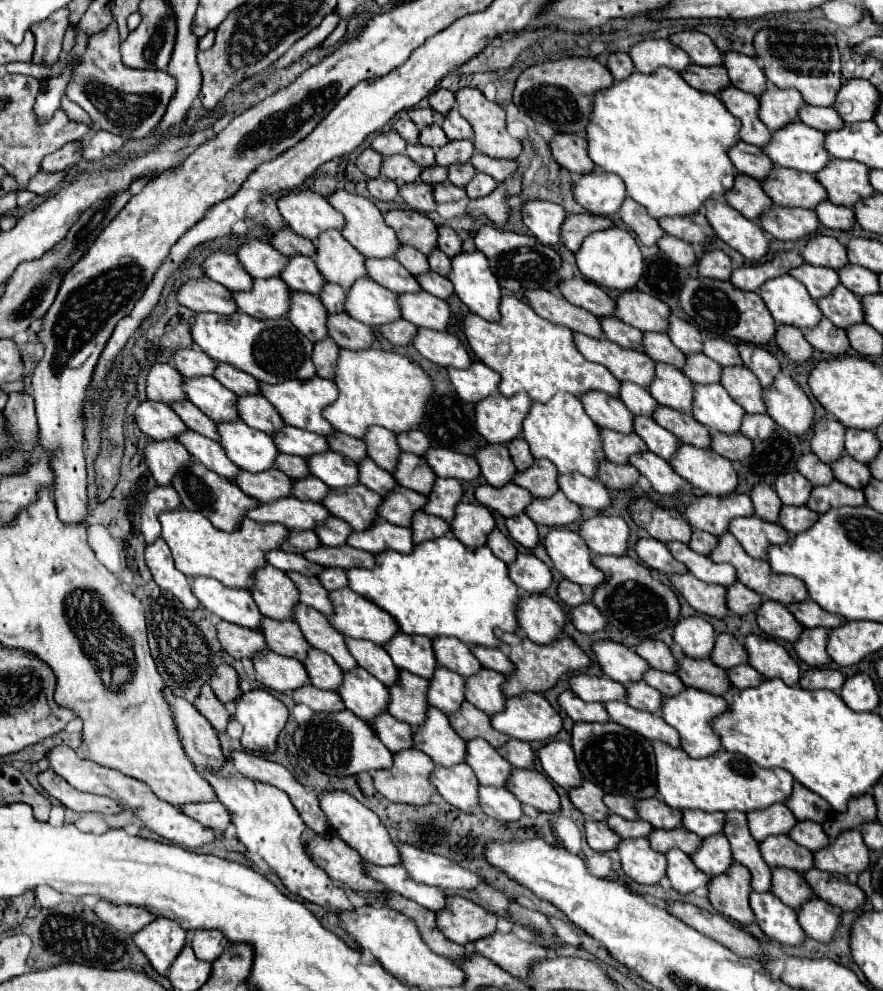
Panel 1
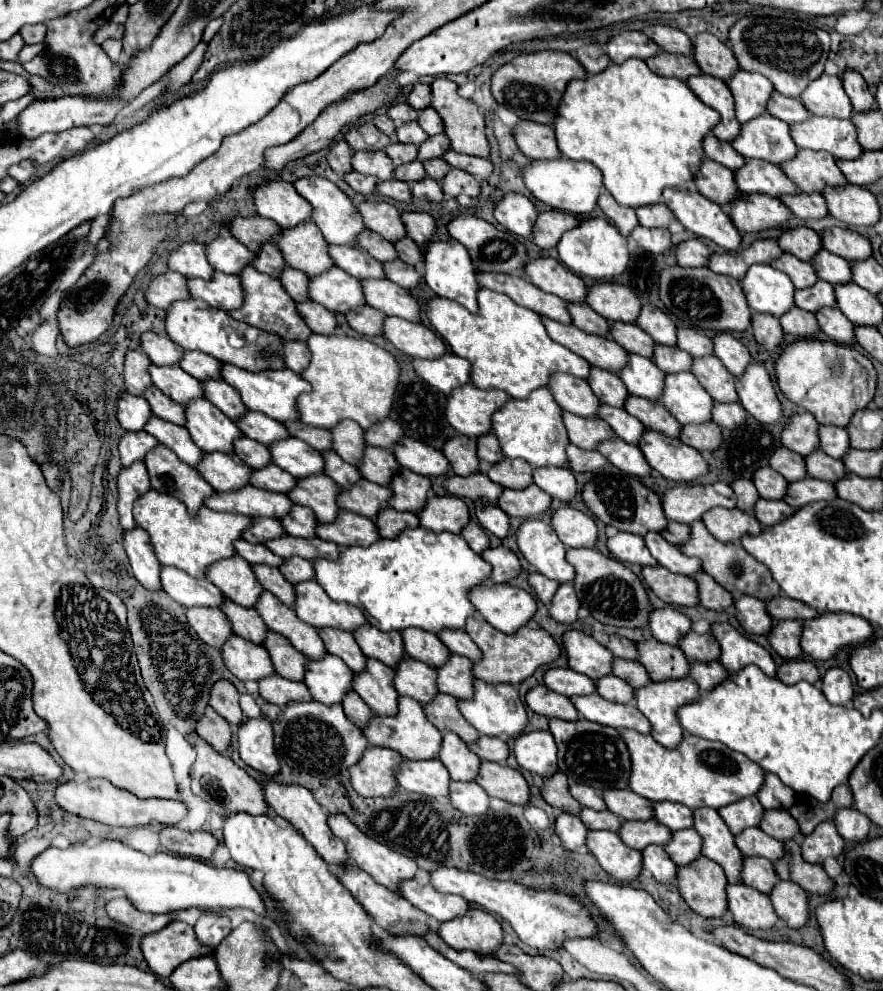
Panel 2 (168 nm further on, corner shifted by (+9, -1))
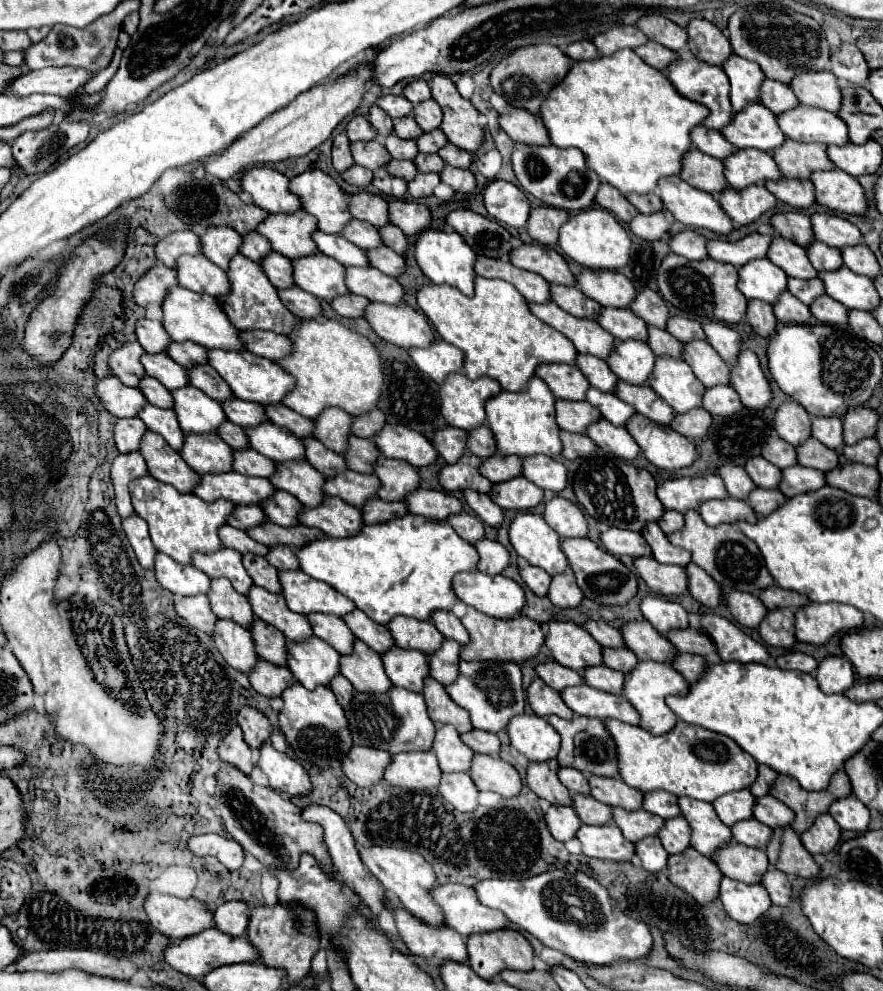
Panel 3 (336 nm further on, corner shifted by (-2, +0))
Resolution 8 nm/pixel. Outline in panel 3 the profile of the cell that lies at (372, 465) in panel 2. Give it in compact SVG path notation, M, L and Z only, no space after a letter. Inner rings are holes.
M349 436L347 452L343 454L349 470L363 472L363 474L373 474L373 466L375 466L375 460L377 460L375 456L379 456L379 450L375 448L373 440L359 438L359 436Z

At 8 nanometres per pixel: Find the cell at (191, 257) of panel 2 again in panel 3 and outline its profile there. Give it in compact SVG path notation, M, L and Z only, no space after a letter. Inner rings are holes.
M191 230L171 232L155 244L157 262L161 262L169 268L175 268L175 262L181 254L201 254L199 236L193 234Z

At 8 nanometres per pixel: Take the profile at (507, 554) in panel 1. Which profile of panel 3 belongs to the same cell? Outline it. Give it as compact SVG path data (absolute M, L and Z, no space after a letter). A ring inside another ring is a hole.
M459 512L459 514L455 514L455 516L449 516L447 522L453 526L453 530L455 530L463 540L467 540L467 542L471 542L471 544L477 542L477 540L481 540L481 538L485 536L483 524L481 524L475 516L471 516L471 514L467 514L467 512Z

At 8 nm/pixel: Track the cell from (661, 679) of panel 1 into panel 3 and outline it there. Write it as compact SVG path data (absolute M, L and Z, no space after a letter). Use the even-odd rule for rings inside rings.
M603 648L603 664L625 674L635 668L637 656L629 648Z

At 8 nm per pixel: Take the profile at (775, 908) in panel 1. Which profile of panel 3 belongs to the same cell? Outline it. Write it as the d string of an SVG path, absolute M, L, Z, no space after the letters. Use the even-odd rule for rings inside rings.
M725 876L719 886L719 902L725 912L741 924L753 924L771 906L771 900L761 884L735 882Z

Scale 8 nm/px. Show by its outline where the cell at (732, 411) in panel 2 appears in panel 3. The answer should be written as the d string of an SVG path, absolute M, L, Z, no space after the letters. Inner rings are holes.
M713 386L707 388L703 394L703 404L707 412L717 414L717 416L731 416L743 408L737 392L731 386Z

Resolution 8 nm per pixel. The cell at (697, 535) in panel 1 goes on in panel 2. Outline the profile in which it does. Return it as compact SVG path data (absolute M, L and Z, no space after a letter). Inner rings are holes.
M668 523L668 529L662 531L662 537L676 547L684 545L684 541L688 541L688 535L690 535L690 527L684 523Z

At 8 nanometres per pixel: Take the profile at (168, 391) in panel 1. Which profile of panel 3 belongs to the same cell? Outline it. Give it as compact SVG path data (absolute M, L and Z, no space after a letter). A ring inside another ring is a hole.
M125 342L109 356L111 374L117 376L125 386L137 386L139 380L145 376L145 370L139 362L143 348L137 342Z

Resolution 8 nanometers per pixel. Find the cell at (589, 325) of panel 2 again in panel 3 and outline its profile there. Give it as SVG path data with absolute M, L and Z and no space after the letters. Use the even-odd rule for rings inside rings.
M551 284L551 300L577 318L593 318L601 308L599 304L595 304L595 300L589 300L577 286Z

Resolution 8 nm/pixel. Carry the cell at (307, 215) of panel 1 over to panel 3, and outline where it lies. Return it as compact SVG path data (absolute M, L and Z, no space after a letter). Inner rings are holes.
M269 166L249 168L241 176L241 188L247 192L255 206L269 214L291 214L301 210L299 198L289 192L289 178Z

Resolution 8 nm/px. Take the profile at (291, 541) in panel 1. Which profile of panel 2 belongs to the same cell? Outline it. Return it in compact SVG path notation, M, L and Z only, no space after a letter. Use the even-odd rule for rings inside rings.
M258 517L254 519L254 525L244 533L244 539L248 543L266 543L272 539L280 539L284 537L284 527L280 525L280 521L272 521L268 517Z

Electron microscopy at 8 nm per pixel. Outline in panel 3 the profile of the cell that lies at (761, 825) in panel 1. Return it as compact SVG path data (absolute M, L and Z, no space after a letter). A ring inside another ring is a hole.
M747 790L729 792L727 796L719 796L719 800L713 800L713 808L719 814L719 820L727 826L733 826L739 820L751 818L753 804L755 804L755 796Z

